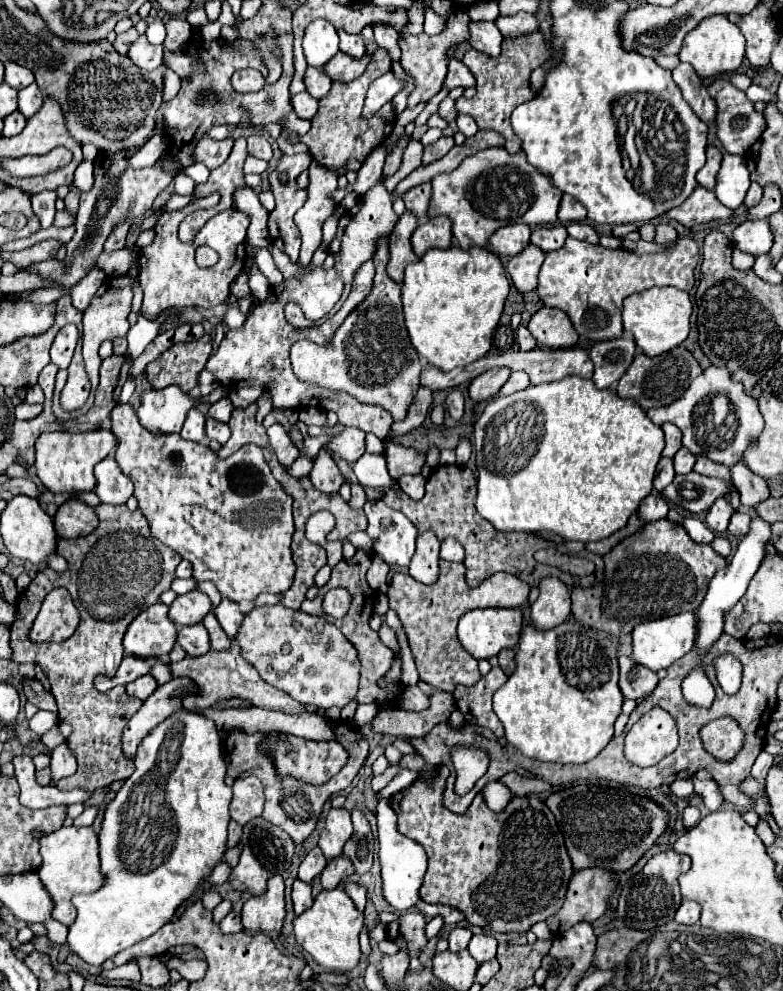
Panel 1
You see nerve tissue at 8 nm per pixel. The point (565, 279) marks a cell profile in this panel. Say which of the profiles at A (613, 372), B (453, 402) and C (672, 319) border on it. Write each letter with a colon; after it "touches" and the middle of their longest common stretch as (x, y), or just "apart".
A: touches (611, 338)
B: apart
C: touches (645, 290)

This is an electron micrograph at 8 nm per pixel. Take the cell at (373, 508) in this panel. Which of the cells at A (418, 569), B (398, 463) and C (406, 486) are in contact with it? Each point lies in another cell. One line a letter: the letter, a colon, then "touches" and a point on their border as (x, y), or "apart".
A: touches (414, 551)
B: apart
C: apart

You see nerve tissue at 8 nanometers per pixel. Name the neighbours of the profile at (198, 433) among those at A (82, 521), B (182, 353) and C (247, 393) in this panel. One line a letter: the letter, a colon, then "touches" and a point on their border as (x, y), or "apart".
A: apart
B: apart
C: apart

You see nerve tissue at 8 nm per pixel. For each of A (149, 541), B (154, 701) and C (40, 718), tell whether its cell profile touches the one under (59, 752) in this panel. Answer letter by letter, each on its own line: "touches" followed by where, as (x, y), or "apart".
A: touches (76, 762)
B: apart
C: apart

